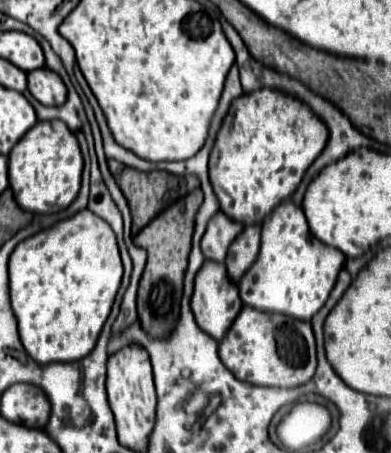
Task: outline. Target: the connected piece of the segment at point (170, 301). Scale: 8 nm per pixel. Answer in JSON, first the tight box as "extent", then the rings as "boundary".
{"extent":[134,190,202,340],"boundary":[[[202,190],[188,194],[186,198],[172,204],[158,218],[154,218],[136,238],[134,244],[148,252],[148,262],[138,288],[138,320],[146,334],[158,340],[170,338],[180,318],[180,300],[182,300],[182,280],[188,266],[188,254],[194,234],[194,222],[198,208],[202,206]]]}

